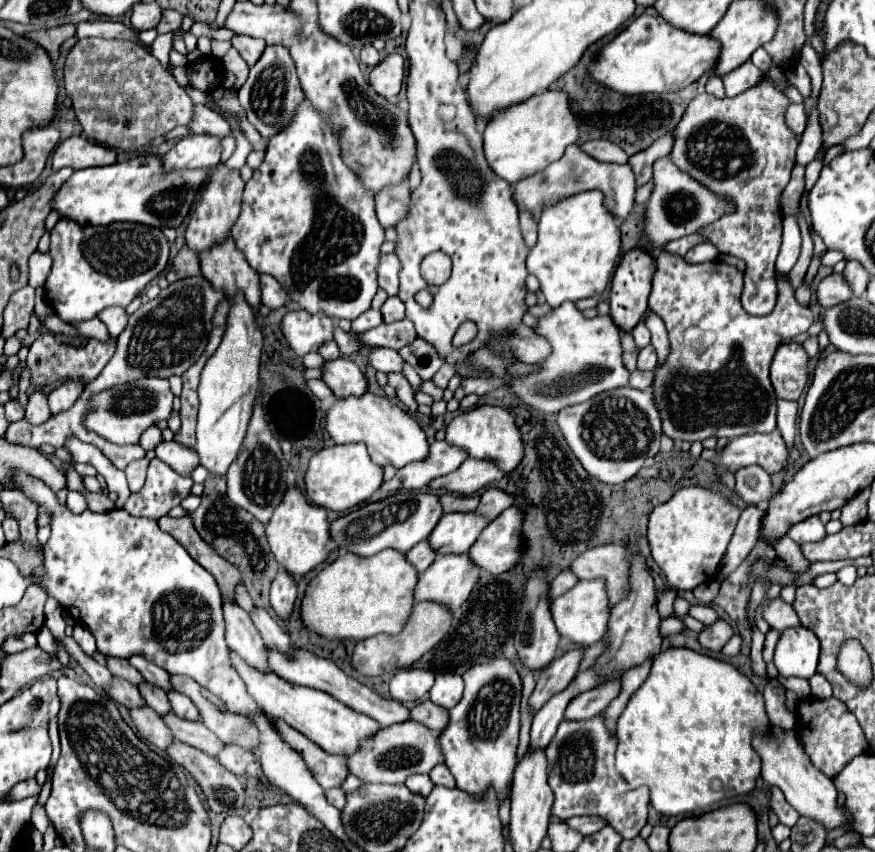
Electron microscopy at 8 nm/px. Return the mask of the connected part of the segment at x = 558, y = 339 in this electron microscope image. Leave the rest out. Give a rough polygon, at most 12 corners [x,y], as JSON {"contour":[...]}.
{"contour":[[574,303],[534,329],[552,355],[514,393],[542,413],[628,385],[620,331]]}

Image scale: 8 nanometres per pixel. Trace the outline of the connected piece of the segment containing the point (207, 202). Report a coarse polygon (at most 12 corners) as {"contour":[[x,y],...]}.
{"contour":[[212,169],[188,223],[186,245],[210,251],[230,237],[244,181]]}

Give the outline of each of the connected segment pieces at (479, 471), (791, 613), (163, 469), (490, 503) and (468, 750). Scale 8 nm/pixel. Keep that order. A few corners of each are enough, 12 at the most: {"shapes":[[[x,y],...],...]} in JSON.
{"shapes":[[[466,459],[428,483],[430,491],[476,495],[504,473],[492,461]],[[782,599],[770,601],[764,619],[776,631],[800,627],[796,611]],[[154,457],[124,509],[160,519],[190,495],[190,477]],[[486,487],[476,513],[496,519],[512,503],[510,493]],[[508,659],[464,673],[438,747],[458,789],[502,799],[522,681]]]}

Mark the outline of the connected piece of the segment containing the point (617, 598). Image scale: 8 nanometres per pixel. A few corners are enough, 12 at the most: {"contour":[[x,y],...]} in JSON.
{"contour":[[612,543],[582,553],[570,571],[604,579],[610,607],[630,587],[630,551]]}

